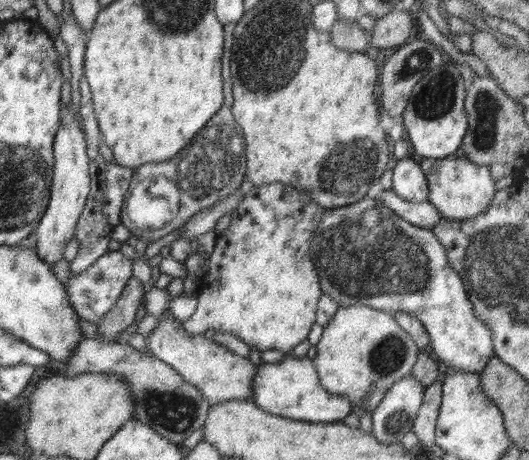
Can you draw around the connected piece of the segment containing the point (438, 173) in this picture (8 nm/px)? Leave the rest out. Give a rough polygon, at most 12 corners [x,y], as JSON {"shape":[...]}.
{"shape":[[423,157],[428,202],[470,220],[495,197],[489,168],[465,157]]}

